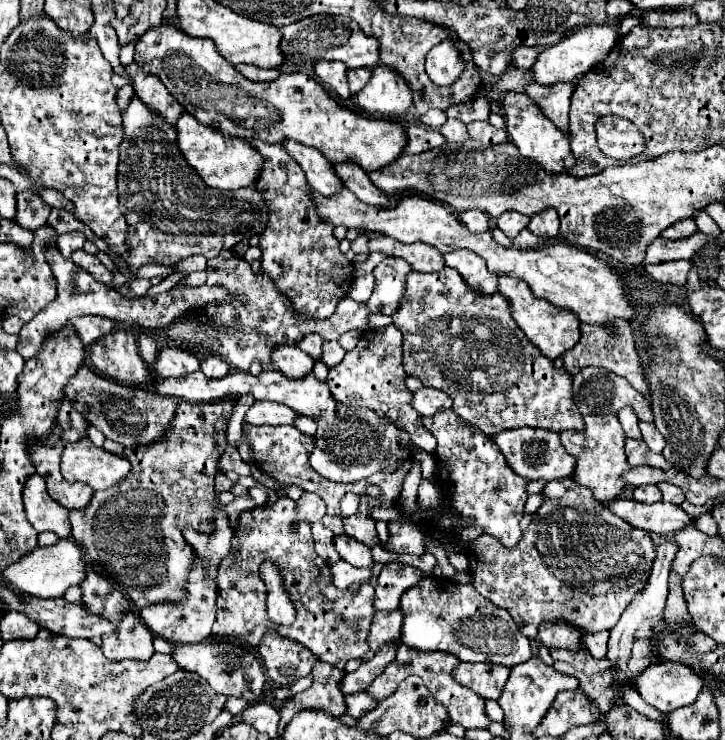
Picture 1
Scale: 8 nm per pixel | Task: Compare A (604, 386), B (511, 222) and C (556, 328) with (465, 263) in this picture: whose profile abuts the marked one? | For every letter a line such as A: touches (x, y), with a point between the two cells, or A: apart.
A: apart
B: apart
C: touches (497, 284)

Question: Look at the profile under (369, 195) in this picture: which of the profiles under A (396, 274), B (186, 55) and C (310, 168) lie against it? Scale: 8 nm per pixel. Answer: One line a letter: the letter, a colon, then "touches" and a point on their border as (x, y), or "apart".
A: apart
B: touches (354, 162)
C: touches (338, 175)

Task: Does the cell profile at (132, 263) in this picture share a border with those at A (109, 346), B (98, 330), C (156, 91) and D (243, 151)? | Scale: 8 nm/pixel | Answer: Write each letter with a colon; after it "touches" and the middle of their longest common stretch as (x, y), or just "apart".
A: apart
B: apart
C: touches (153, 109)
D: touches (198, 173)

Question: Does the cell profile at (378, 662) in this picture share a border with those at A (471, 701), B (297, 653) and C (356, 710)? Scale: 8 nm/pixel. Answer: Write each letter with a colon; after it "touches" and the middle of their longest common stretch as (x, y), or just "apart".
A: touches (384, 667)
B: apart
C: touches (355, 693)

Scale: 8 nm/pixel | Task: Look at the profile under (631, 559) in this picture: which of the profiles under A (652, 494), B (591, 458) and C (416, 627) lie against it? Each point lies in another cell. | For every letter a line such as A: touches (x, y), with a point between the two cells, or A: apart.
A: apart
B: touches (590, 490)
C: touches (505, 609)

